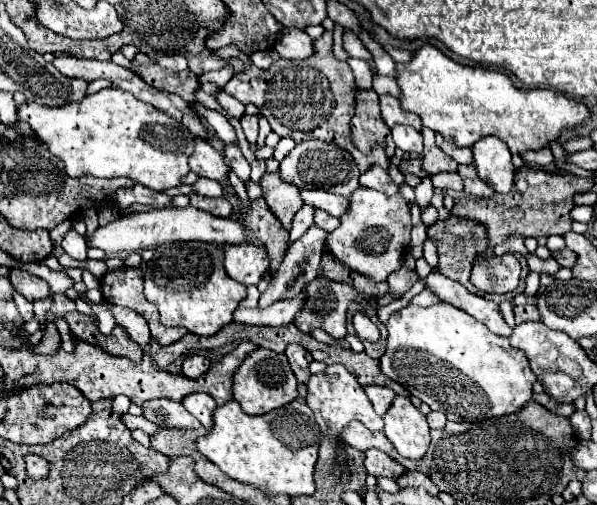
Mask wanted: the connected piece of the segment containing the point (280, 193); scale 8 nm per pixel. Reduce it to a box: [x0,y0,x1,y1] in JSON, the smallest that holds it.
[260,173,304,231]

